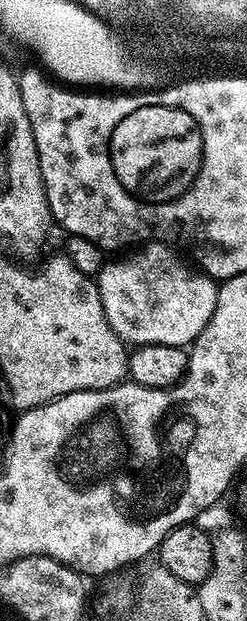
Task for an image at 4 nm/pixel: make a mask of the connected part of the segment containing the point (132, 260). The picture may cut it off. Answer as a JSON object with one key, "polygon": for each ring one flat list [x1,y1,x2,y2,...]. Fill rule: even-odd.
{"polygon":[[148,243,132,252,136,251,121,261,104,263,98,274,104,312,114,315,116,334,132,347,191,346,214,315,217,282,163,243]]}

